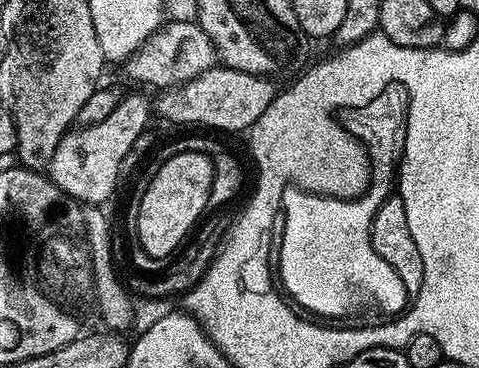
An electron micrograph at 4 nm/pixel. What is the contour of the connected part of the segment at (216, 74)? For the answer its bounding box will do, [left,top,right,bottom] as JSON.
[157,65,277,132]

